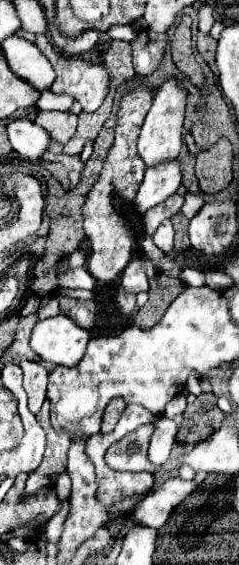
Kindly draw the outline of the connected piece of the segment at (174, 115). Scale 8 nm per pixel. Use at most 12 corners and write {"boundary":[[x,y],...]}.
{"boundary":[[178,77],[156,91],[140,127],[146,167],[182,149],[188,91]]}

